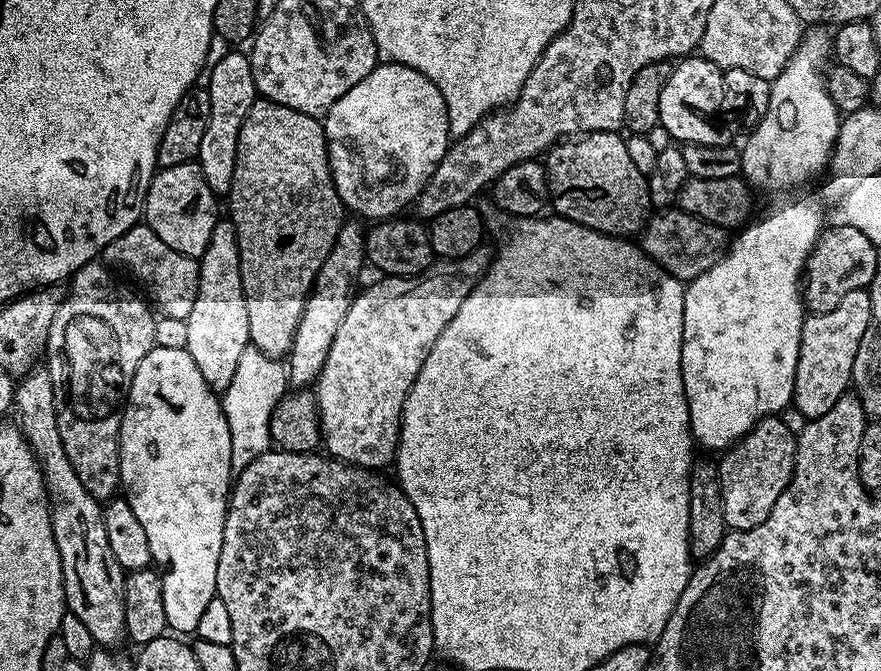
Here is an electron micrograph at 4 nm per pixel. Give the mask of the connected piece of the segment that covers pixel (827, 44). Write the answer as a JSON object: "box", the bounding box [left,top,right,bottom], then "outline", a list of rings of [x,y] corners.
{"box":[740,26,842,192],"outline":[[[812,26],[800,37],[800,44],[790,58],[790,62],[771,81],[772,93],[770,106],[766,114],[754,126],[748,141],[740,148],[740,170],[743,179],[753,189],[761,188],[764,192],[788,192],[791,188],[800,188],[808,184],[820,171],[829,167],[832,147],[840,133],[842,113],[836,109],[836,103],[830,98],[828,87],[824,84],[825,68],[832,56],[832,36],[823,27]]]}

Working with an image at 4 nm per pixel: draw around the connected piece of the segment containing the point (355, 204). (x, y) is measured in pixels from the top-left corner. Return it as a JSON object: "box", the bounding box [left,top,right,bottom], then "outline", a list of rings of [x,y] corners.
{"box":[322,63,450,218],"outline":[[[377,63],[376,69],[370,74],[366,74],[366,78],[362,78],[362,82],[358,82],[358,86],[350,86],[350,90],[346,90],[346,94],[342,94],[342,98],[338,98],[338,102],[334,102],[334,106],[328,108],[328,115],[323,117],[322,123],[324,126],[324,137],[328,140],[328,165],[332,167],[332,177],[336,183],[340,200],[344,204],[345,209],[352,211],[353,208],[354,211],[361,212],[361,214],[356,213],[361,217],[392,218],[399,213],[396,212],[399,208],[404,208],[407,204],[409,207],[426,186],[429,178],[432,177],[432,172],[438,166],[440,159],[444,157],[444,153],[447,152],[450,143],[448,107],[438,90],[438,86],[434,86],[434,82],[430,82],[430,78],[426,78],[426,74],[401,64]]]}

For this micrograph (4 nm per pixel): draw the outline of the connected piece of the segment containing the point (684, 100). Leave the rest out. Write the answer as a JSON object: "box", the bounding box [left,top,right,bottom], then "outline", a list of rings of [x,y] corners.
{"box":[660,54,726,146],"outline":[[[699,54],[689,55],[681,59],[673,67],[670,78],[662,90],[660,99],[660,122],[673,141],[685,144],[705,144],[714,146],[725,143],[726,136],[716,129],[712,115],[720,108],[726,97],[724,73],[715,64]]]}

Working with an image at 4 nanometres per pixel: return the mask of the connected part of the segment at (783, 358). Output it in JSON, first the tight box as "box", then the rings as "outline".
{"box":[682,196,826,450],"outline":[[[808,196],[776,204],[761,220],[755,220],[741,227],[720,260],[698,278],[687,281],[684,290],[682,382],[688,403],[688,427],[699,447],[701,444],[704,448],[727,450],[759,420],[779,414],[794,400],[792,391],[806,315],[802,295],[804,263],[826,221],[823,210]]]}

